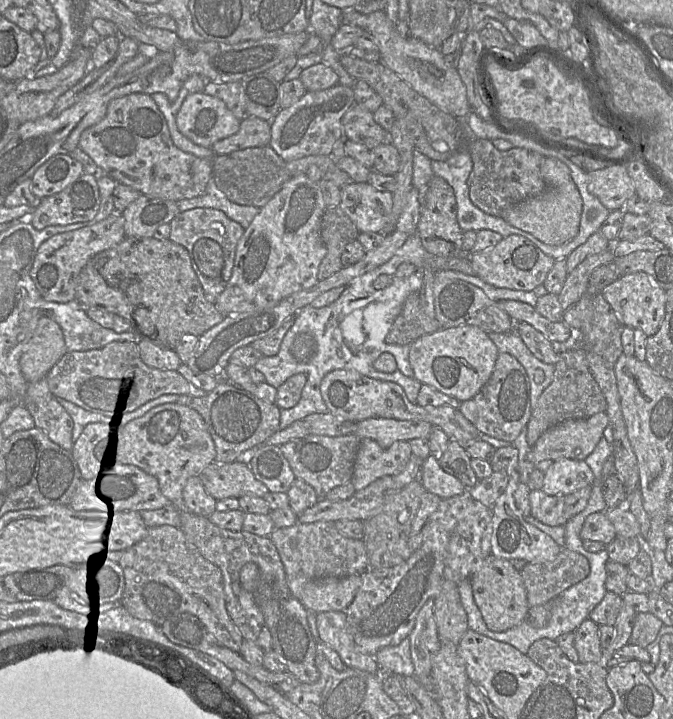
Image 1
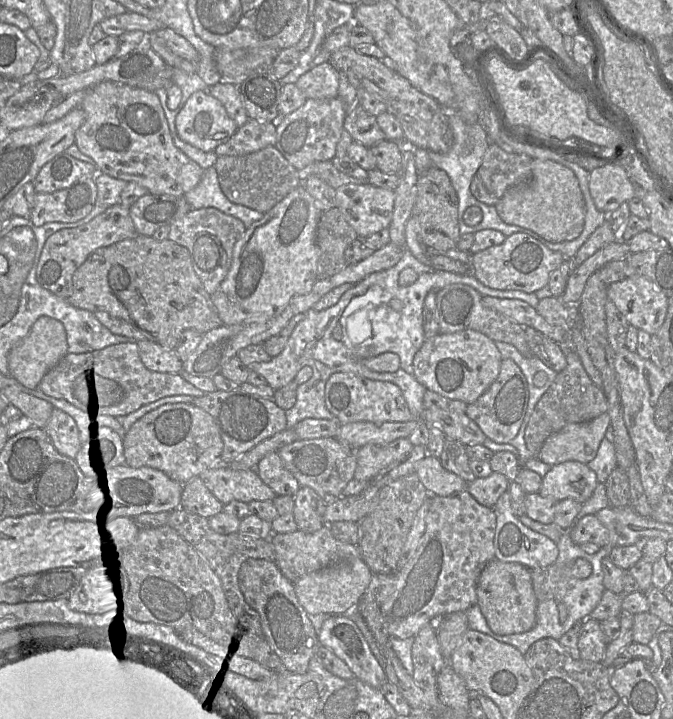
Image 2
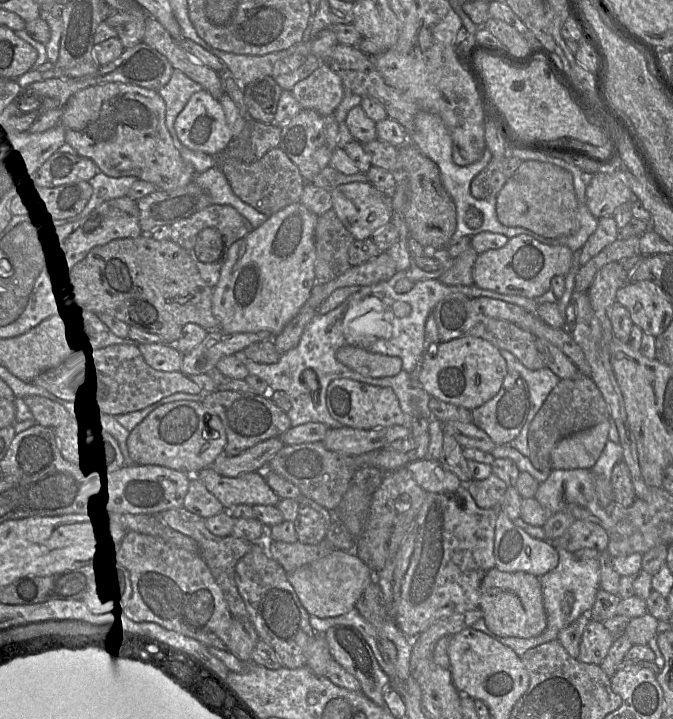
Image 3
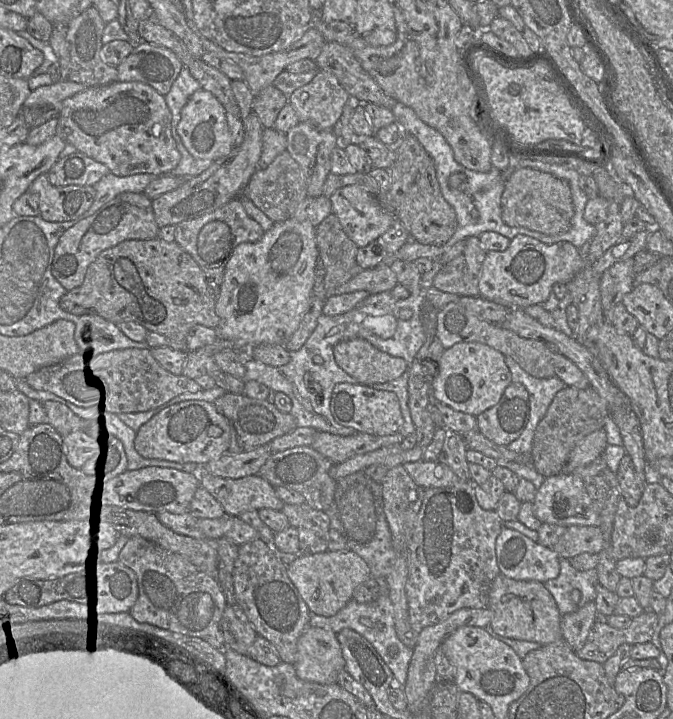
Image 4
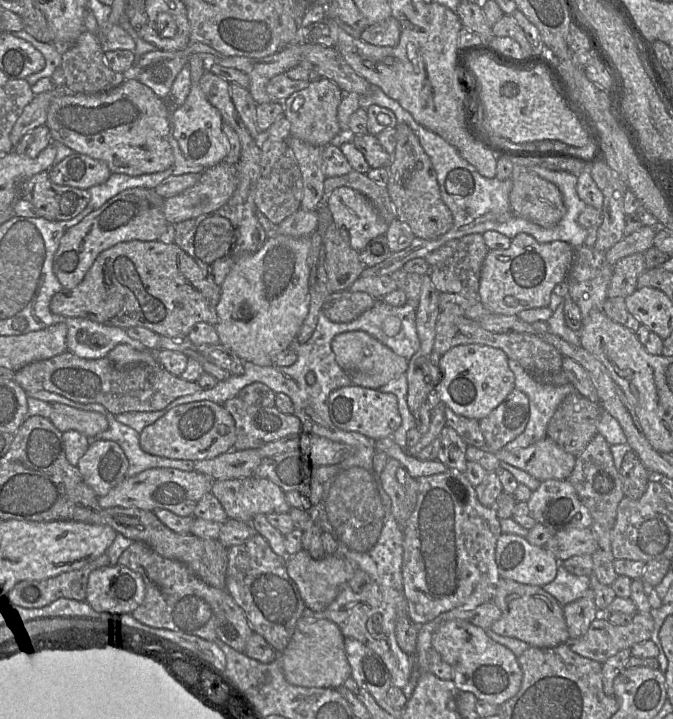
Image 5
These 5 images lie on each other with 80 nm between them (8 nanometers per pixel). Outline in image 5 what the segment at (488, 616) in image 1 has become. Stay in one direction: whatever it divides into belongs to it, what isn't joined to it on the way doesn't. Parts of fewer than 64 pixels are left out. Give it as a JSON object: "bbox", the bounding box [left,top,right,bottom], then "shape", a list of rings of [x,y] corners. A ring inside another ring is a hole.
{"bbox":[491,578,570,648],"shape":[[[500,578],[493,602],[501,610],[501,617],[491,626],[495,633],[538,648],[553,648],[570,641],[563,607],[542,587]]]}

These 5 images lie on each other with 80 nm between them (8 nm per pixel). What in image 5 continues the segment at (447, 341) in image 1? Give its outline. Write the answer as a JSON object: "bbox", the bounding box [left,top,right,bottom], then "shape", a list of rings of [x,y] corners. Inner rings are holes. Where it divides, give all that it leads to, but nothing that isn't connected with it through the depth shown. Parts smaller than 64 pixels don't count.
{"bbox":[435,344,515,420],"shape":[[[461,344],[452,347],[440,357],[439,368],[443,374],[441,382],[435,387],[440,401],[456,414],[481,420],[502,403],[515,388],[515,376],[508,365],[507,355],[499,348],[480,344]]]}

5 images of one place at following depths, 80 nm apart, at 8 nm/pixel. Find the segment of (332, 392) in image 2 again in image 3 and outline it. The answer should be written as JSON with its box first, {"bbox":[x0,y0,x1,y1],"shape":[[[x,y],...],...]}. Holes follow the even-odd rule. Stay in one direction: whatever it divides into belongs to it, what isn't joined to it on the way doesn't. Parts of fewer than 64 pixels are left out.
{"bbox":[327,378,405,429],"shape":[[[349,378],[333,380],[327,389],[327,407],[331,416],[344,426],[358,429],[376,429],[405,425],[399,399],[391,388],[378,387]]]}

